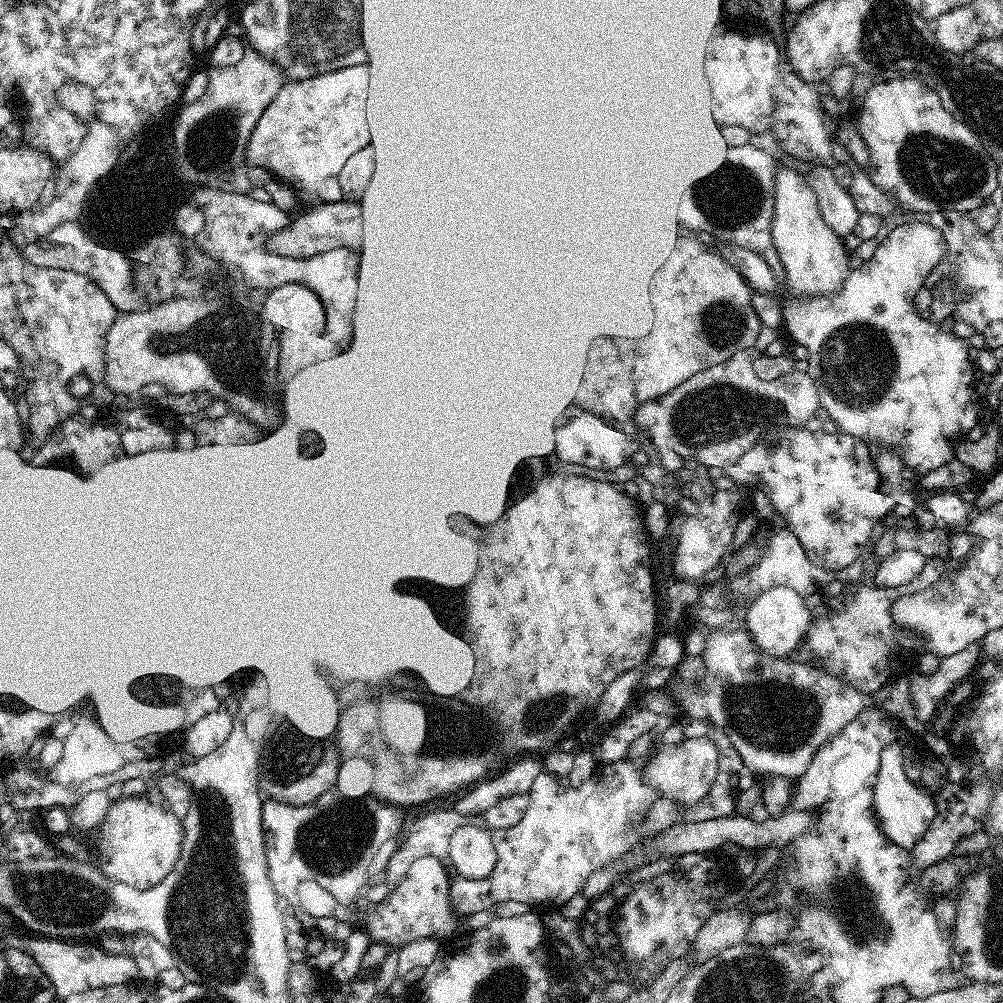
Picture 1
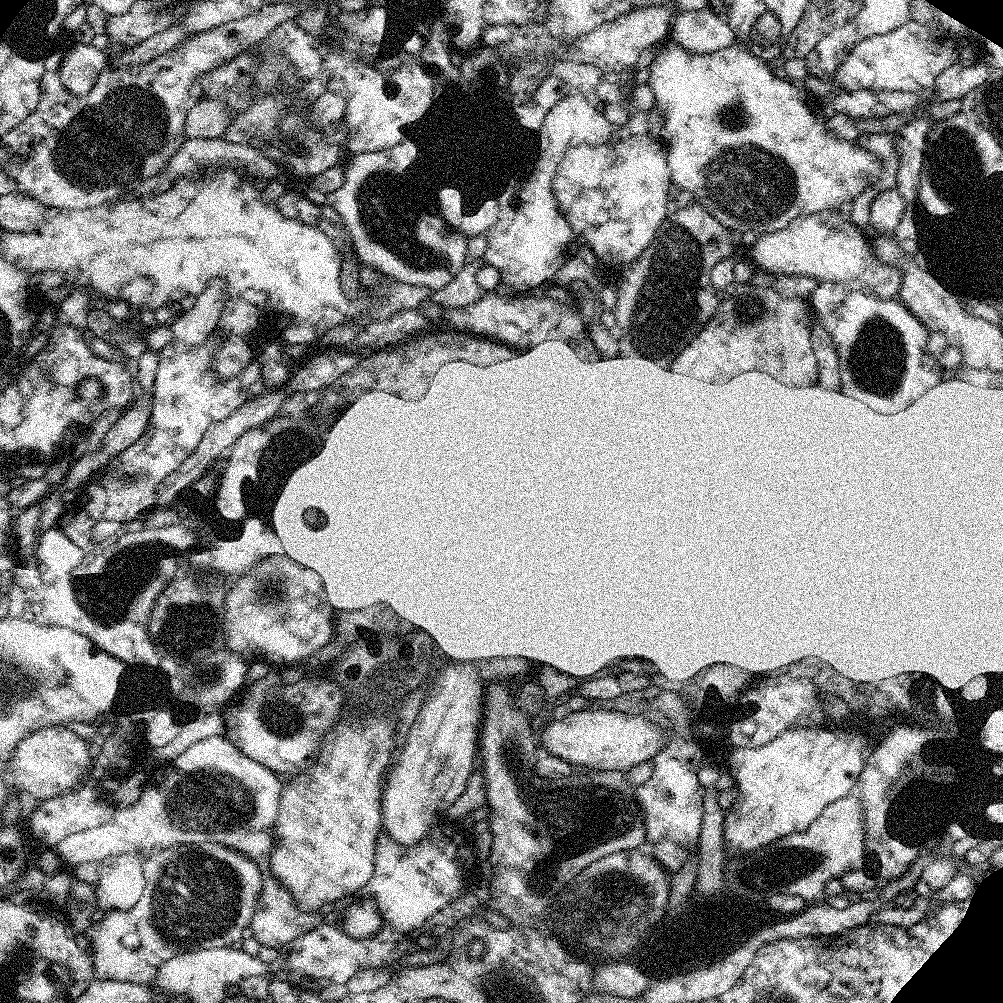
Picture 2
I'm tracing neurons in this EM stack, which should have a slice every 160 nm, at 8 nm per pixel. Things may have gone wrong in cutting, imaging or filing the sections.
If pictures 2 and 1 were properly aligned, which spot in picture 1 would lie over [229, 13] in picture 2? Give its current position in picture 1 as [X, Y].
[900, 919]

